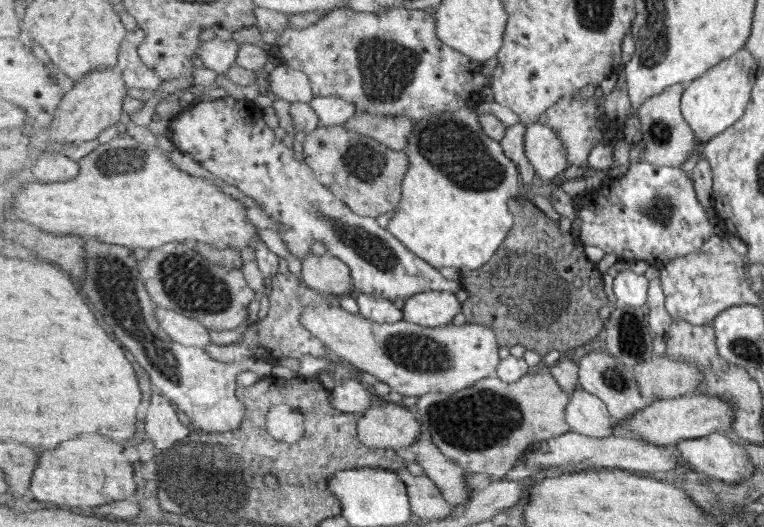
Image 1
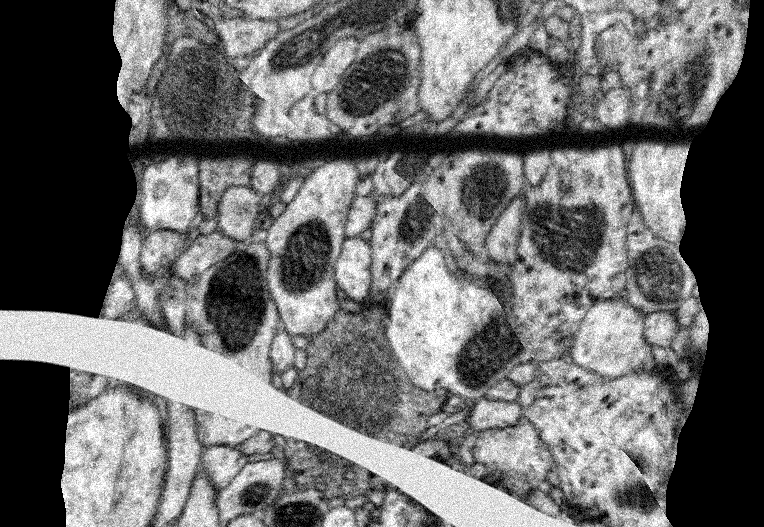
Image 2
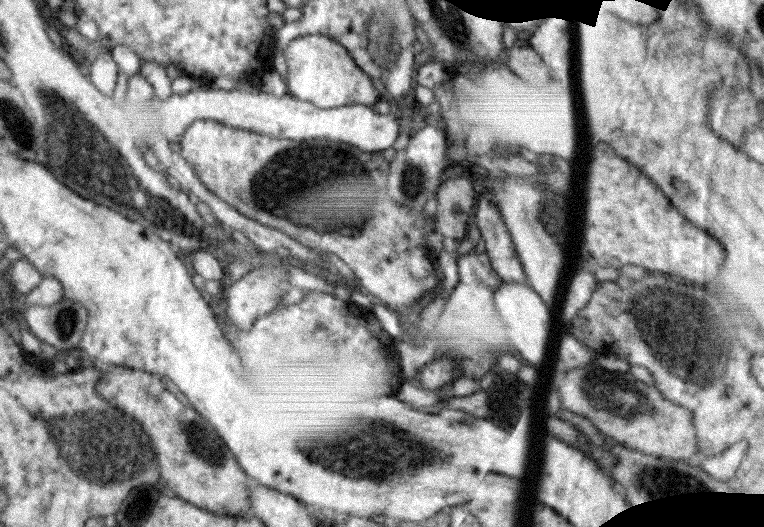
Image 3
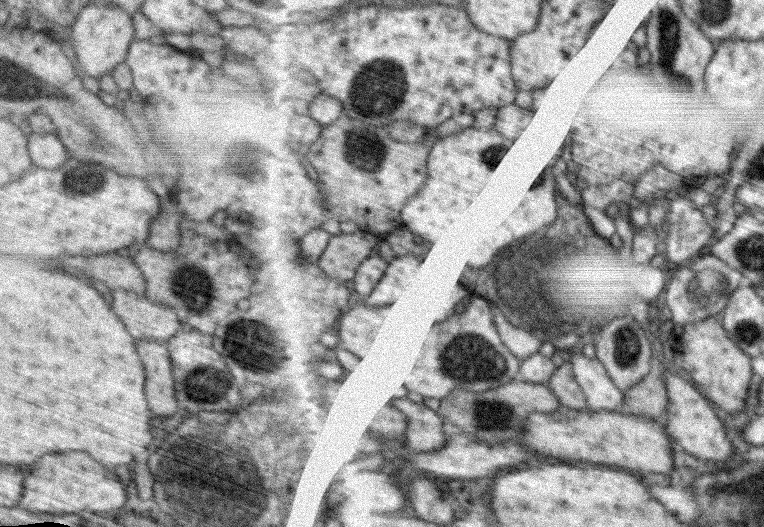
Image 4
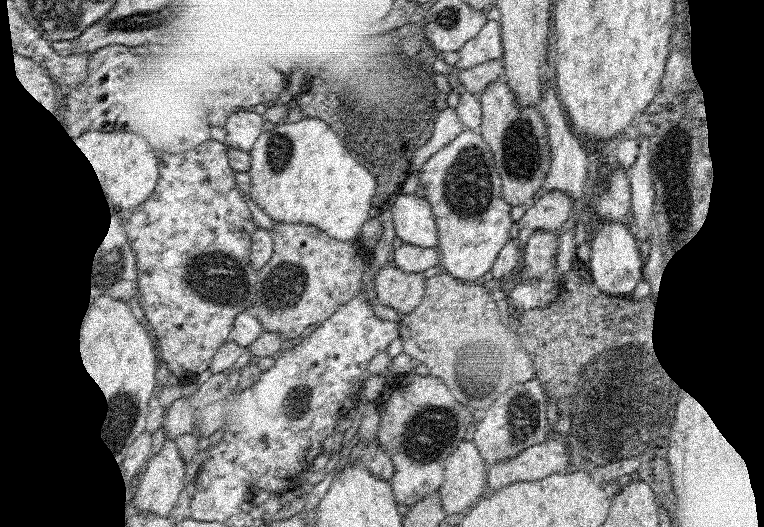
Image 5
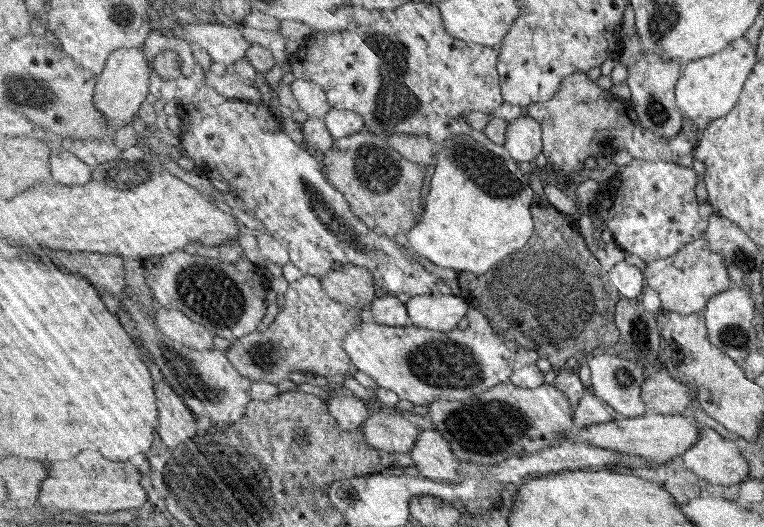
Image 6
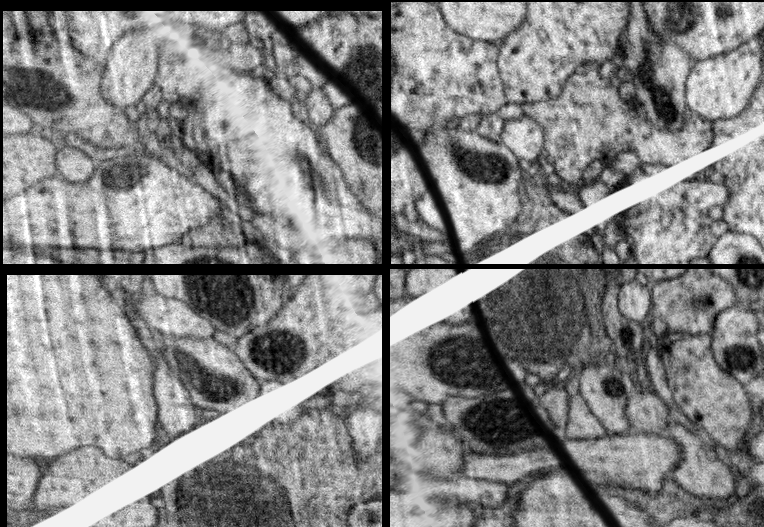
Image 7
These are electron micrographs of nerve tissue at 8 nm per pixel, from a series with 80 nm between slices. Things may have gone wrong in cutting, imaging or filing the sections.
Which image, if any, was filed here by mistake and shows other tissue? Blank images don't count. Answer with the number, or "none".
3

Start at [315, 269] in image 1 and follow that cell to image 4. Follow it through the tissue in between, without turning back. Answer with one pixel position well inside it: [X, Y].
[346, 252]

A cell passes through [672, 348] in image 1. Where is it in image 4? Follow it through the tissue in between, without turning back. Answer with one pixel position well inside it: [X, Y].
[716, 365]

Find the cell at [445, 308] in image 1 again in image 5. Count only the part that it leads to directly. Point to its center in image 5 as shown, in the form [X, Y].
[413, 219]

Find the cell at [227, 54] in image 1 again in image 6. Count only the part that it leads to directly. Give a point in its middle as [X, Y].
[224, 44]

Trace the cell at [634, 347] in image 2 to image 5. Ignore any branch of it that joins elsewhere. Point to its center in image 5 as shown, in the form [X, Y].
[123, 163]

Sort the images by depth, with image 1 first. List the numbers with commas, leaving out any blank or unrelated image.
1, 2, 6, 7, 5, 4

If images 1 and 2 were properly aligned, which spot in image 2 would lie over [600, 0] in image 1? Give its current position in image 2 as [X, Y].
[635, 501]

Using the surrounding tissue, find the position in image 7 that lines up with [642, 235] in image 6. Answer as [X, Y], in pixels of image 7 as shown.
[652, 251]

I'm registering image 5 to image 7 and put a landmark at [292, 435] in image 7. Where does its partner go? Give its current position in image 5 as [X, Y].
[540, 359]

